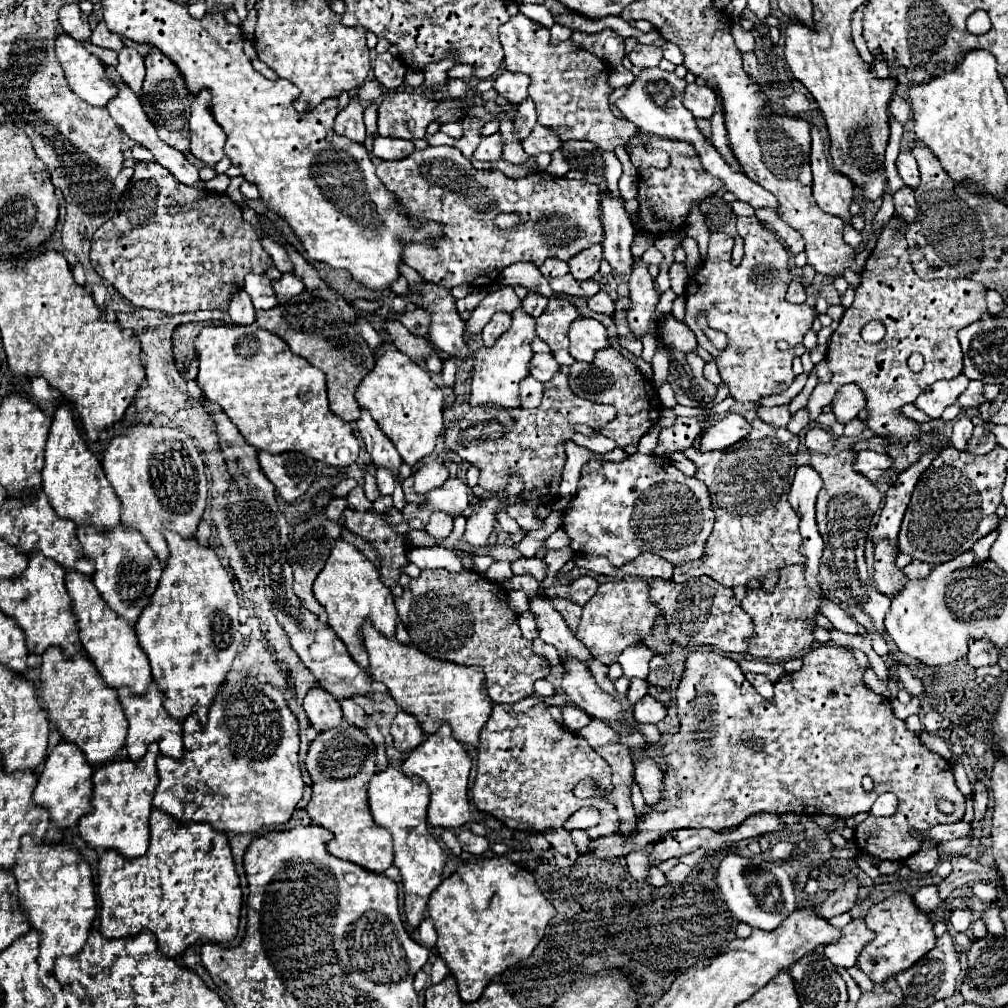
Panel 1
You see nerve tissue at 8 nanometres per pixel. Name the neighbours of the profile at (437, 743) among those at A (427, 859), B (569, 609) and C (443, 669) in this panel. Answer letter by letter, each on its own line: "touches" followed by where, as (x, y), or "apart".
A: touches (427, 788)
B: apart
C: touches (451, 732)

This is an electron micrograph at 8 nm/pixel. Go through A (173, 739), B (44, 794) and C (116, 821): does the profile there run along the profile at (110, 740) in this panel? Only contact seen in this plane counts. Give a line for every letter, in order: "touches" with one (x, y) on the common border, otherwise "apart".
A: touches (125, 718)
B: touches (81, 752)
C: touches (106, 763)

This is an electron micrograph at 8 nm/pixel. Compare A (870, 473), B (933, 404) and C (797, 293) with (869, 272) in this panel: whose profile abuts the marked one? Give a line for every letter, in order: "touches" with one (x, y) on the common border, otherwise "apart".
A: touches (891, 458)
B: touches (935, 382)
C: apart

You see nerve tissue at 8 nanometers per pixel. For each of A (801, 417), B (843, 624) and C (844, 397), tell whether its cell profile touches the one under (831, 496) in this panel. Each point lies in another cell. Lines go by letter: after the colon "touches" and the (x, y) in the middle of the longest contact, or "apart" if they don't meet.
A: apart
B: touches (829, 598)
C: apart

